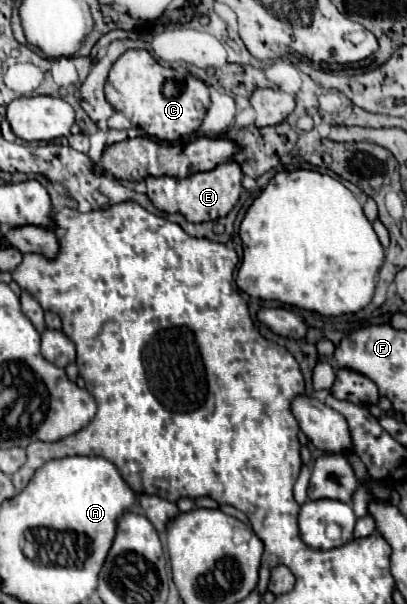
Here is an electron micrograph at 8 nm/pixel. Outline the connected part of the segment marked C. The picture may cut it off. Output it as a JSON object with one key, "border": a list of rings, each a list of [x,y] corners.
{"border":[[[144,49],[126,51],[110,69],[106,81],[108,103],[124,113],[132,125],[144,129],[150,137],[160,141],[178,141],[200,129],[204,111],[210,105],[210,91],[204,81],[190,73],[166,69]]]}

